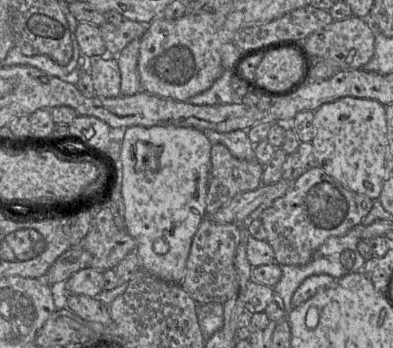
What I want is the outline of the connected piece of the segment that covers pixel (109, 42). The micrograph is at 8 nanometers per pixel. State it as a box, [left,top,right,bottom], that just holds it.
[99,19,148,56]

